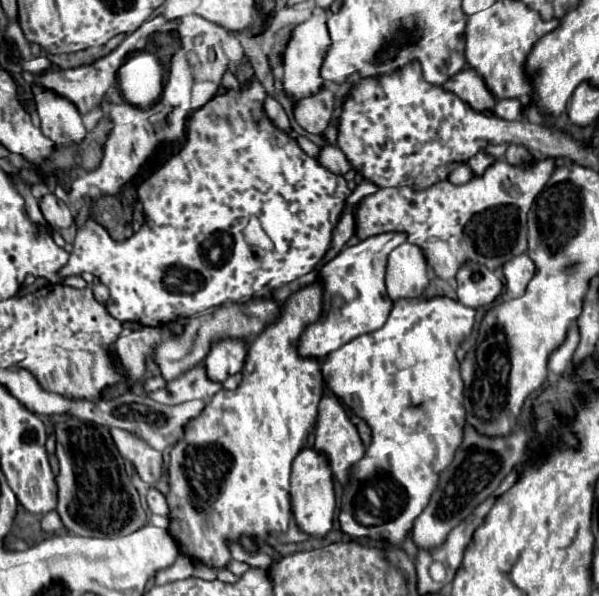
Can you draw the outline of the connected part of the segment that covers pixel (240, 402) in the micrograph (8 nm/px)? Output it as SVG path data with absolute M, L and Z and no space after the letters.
M315 280L313 284L293 292L281 304L277 320L267 324L265 330L249 346L239 388L233 392L219 390L205 406L201 416L193 418L185 426L183 440L171 448L171 490L167 492L167 504L171 510L169 532L187 556L197 558L203 564L223 568L231 560L225 540L237 542L241 536L267 538L271 532L287 532L287 524L291 520L291 462L307 444L307 436L313 430L317 420L317 406L323 396L321 362L317 358L301 358L297 352L297 342L301 332L319 320L321 304L321 280Z

